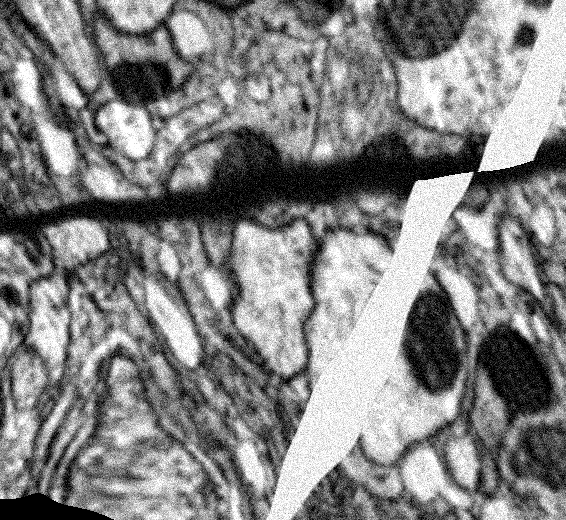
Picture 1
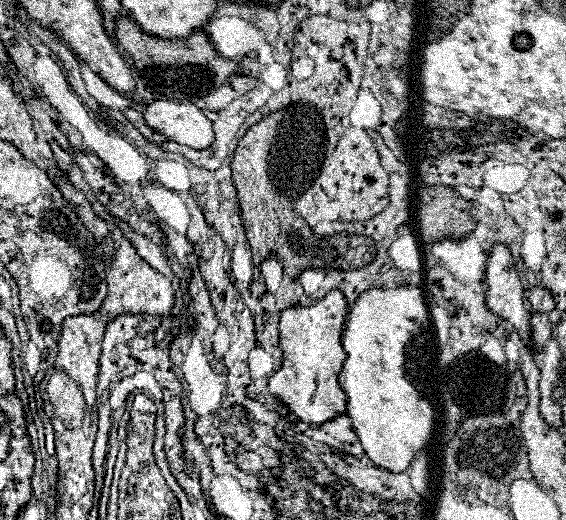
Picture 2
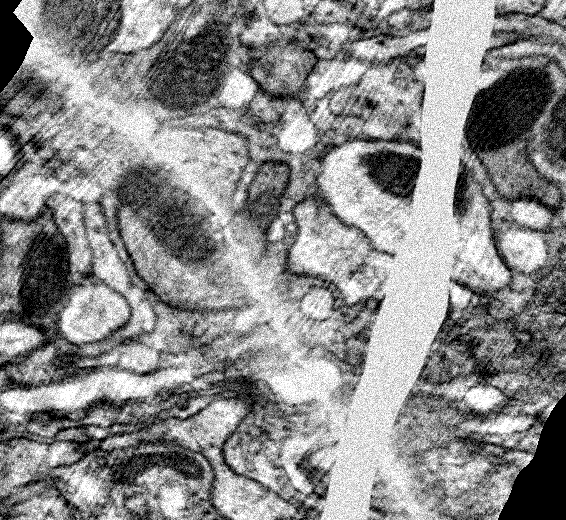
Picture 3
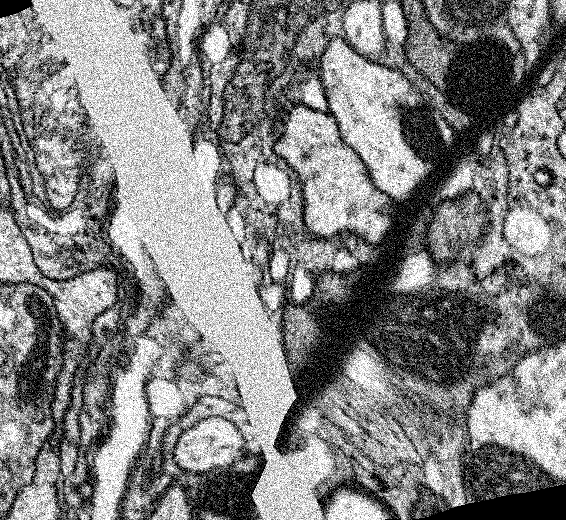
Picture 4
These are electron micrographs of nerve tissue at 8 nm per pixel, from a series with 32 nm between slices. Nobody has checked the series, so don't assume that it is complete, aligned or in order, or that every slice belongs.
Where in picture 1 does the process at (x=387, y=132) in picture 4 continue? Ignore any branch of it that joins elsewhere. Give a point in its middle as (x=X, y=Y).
(x=407, y=366)

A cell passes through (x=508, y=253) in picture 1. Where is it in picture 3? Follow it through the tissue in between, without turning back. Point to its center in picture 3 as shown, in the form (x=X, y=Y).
(x=380, y=48)

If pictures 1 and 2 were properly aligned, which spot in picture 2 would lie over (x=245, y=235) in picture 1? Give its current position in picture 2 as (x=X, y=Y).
(x=288, y=319)

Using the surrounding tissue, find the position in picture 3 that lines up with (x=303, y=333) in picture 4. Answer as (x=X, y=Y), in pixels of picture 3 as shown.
(x=226, y=284)

